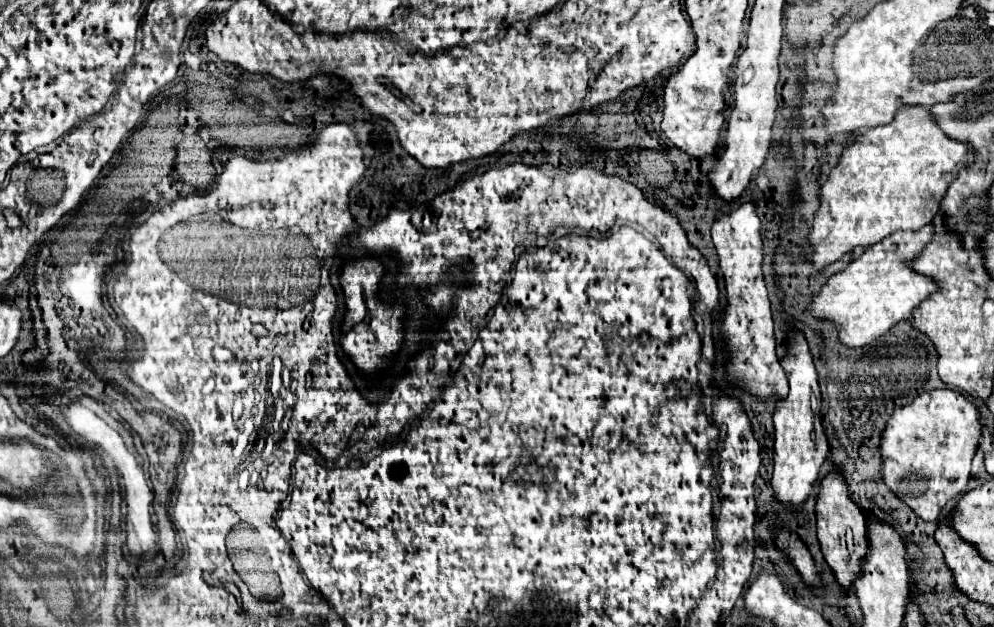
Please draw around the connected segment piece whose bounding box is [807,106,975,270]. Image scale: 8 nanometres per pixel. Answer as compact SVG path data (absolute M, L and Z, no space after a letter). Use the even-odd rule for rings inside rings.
M901 106L893 122L859 130L821 186L821 208L807 236L815 250L813 266L823 270L845 252L875 244L895 230L919 230L933 220L949 184L971 162L975 148L945 136L925 106Z

